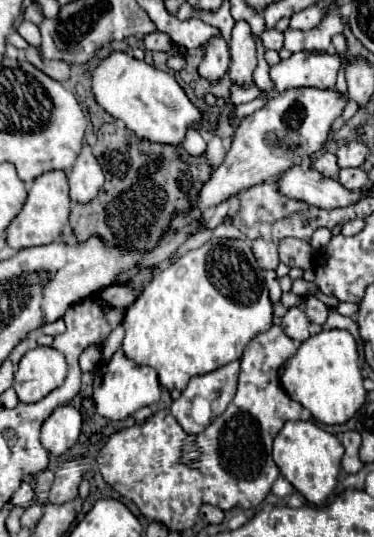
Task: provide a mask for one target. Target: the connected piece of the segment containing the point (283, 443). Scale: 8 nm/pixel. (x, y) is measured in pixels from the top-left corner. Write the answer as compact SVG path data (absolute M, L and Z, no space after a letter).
M288 421L273 442L273 460L281 474L307 498L307 502L323 506L337 486L341 470L343 446L333 434L320 428L314 421Z

